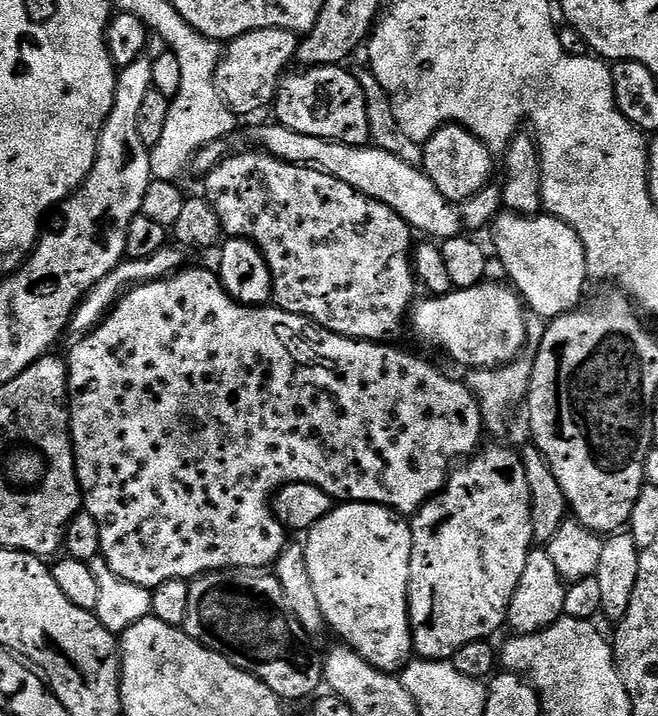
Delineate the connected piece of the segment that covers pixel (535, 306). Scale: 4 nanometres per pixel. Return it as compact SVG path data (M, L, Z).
M506 210L492 221L491 232L500 262L511 278L511 285L533 315L553 320L575 311L581 305L581 291L589 279L585 247L568 223L547 214L518 216Z

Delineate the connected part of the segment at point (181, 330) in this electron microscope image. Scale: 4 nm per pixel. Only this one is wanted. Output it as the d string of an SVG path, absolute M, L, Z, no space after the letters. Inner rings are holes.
M185 266L179 272L165 276L162 280L151 280L145 284L138 284L129 288L117 300L115 308L104 317L104 321L97 328L93 328L91 332L81 335L77 340L80 341L73 346L72 353L67 353L66 359L68 361L68 414L72 418L72 448L76 451L76 473L80 479L82 508L83 511L90 514L90 518L94 518L94 522L98 522L100 556L108 563L110 570L114 570L114 574L118 574L118 578L122 578L126 582L134 582L134 586L153 589L162 586L162 582L170 582L171 580L191 582L198 576L204 576L207 572L225 572L231 568L271 569L275 565L276 559L282 554L286 543L286 529L274 511L274 497L287 484L313 484L322 490L326 490L326 494L330 494L333 501L336 502L352 501L357 504L383 504L391 508L393 512L415 514L419 512L425 502L432 499L436 493L444 490L450 475L448 464L453 463L452 465L455 465L461 458L471 457L481 447L480 439L484 436L486 417L480 411L480 403L476 400L476 396L468 389L467 383L463 379L451 380L446 373L439 372L430 361L423 360L420 356L411 356L410 353L403 352L400 348L391 348L393 346L391 343L351 340L321 328L319 324L315 324L313 320L307 320L305 316L290 314L275 306L252 307L240 304L224 289L219 275L213 269L211 272L208 268Z

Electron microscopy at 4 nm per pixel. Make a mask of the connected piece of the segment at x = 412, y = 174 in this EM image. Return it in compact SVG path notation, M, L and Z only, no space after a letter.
M278 122L271 123L252 132L252 140L256 143L253 145L259 146L269 156L287 164L303 164L306 168L318 168L326 174L336 176L346 182L346 186L354 186L354 190L390 206L407 222L409 228L417 233L425 232L428 235L425 237L433 241L443 242L461 235L459 207L440 193L438 186L430 182L423 168L410 166L410 162L402 162L401 158L375 146L350 146L337 140L298 134L298 130L290 130Z

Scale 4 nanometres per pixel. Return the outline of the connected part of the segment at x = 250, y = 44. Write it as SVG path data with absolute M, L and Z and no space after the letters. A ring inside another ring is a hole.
M254 30L242 34L223 49L217 68L217 84L228 109L236 117L252 116L276 99L278 85L296 59L297 33L290 30Z

